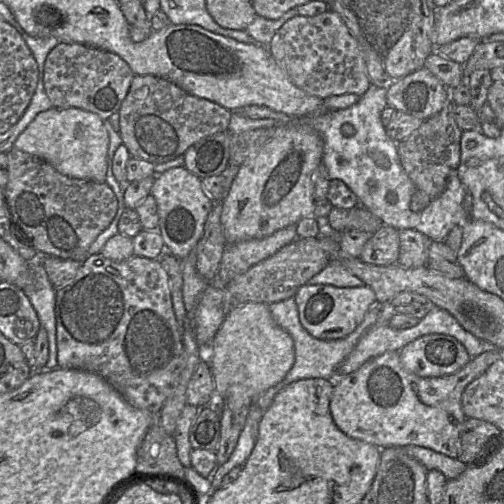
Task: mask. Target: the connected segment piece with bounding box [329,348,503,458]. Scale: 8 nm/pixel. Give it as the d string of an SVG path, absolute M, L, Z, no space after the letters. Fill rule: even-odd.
M496 348L471 358L459 371L442 377L419 377L401 364L399 352L388 351L356 371L334 380L329 410L335 426L346 436L379 449L419 446L458 458L460 433L467 419L461 399L467 385L503 356Z

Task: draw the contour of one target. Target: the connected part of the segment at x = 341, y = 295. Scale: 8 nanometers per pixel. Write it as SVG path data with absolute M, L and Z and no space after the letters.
M306 283L299 287L294 299L303 328L312 337L322 340L335 340L350 334L376 301L374 291L365 284L356 287L337 287Z

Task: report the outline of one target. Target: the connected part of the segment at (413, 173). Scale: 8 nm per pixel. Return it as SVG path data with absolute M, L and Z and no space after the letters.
M449 99L437 114L424 120L409 137L397 143L400 163L415 186L409 204L413 212L426 208L444 191L450 175L460 164L460 141L463 131L452 116L451 104Z

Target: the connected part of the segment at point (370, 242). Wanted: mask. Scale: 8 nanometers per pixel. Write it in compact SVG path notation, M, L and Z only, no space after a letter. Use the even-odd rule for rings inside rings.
M382 224L365 242L359 259L373 265L390 265L398 262L398 230Z

